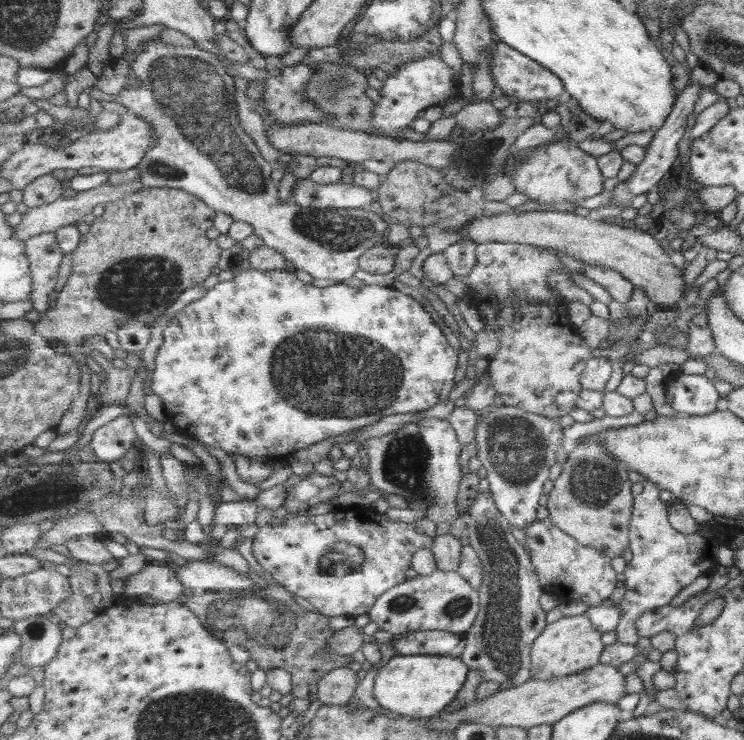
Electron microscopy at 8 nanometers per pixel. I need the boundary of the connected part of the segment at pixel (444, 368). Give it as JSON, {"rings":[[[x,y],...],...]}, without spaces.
{"rings":[[[250,267],[237,274],[233,280],[217,283],[203,298],[185,306],[163,334],[164,343],[157,353],[154,370],[147,370],[145,360],[142,359],[137,367],[138,376],[145,381],[151,373],[151,393],[163,401],[163,410],[173,428],[183,428],[190,437],[203,445],[219,447],[230,456],[266,456],[273,460],[275,456],[284,456],[291,451],[307,448],[331,436],[369,426],[387,415],[419,414],[420,411],[447,400],[453,390],[453,376],[457,376],[457,350],[449,344],[443,330],[435,324],[435,318],[415,298],[392,286],[375,285],[375,282],[361,287],[337,283],[318,288],[311,283],[302,282],[295,277],[294,270],[288,269],[262,271]]]}

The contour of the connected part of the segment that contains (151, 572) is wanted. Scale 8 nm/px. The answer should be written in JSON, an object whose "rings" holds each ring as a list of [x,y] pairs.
{"rings":[[[148,561],[138,573],[125,578],[124,585],[124,595],[151,595],[157,602],[163,603],[177,601],[186,588],[179,579],[175,566],[151,561]]]}

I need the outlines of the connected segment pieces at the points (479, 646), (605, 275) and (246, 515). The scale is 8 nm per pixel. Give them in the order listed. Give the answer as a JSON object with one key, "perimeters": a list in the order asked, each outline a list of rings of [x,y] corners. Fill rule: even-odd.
{"perimeters":[[[[489,489],[479,492],[470,511],[471,518],[467,523],[466,534],[470,545],[483,558],[483,568],[487,570],[487,576],[478,590],[481,602],[478,620],[467,632],[468,641],[464,654],[460,658],[467,664],[470,671],[480,671],[480,676],[484,681],[495,682],[499,685],[508,682],[511,683],[511,687],[521,687],[534,679],[534,663],[532,662],[534,642],[548,625],[547,611],[540,603],[544,590],[539,582],[539,576],[535,572],[529,552],[511,534],[511,524],[497,508],[493,492]]],[[[589,262],[582,263],[582,273],[605,288],[616,302],[627,305],[630,302],[629,300],[633,298],[635,283],[629,281],[626,276],[616,270],[593,266]]],[[[257,498],[219,503],[219,507],[215,507],[213,521],[225,526],[253,524],[257,520],[257,511],[261,508]]]]}

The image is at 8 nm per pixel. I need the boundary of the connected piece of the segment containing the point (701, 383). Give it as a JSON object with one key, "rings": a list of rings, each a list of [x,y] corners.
{"rings":[[[681,374],[667,382],[665,403],[678,414],[699,416],[721,406],[713,383],[705,375]]]}

